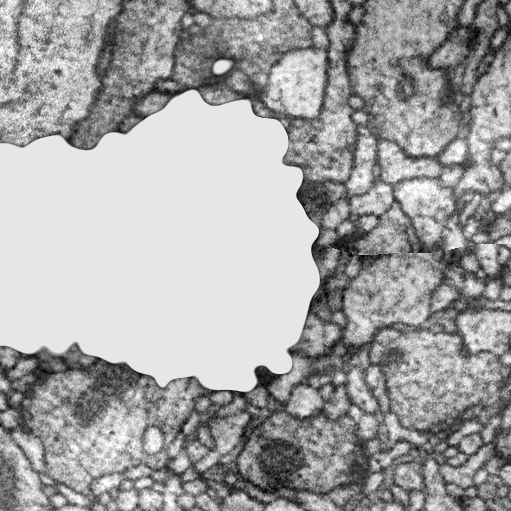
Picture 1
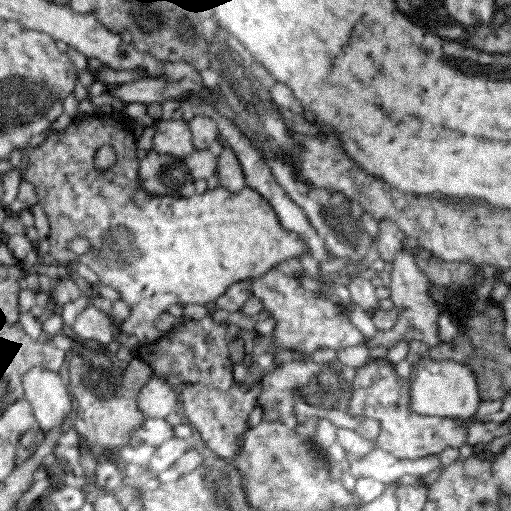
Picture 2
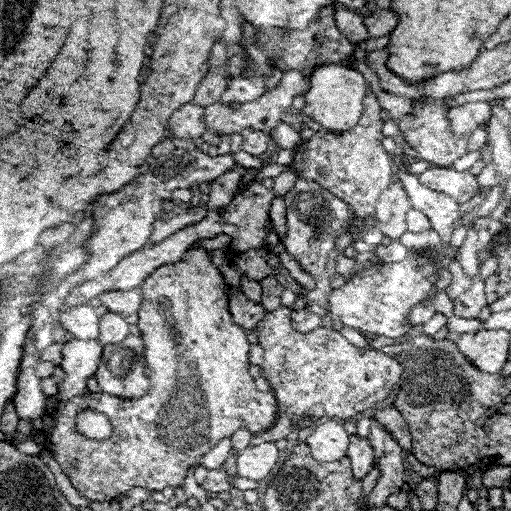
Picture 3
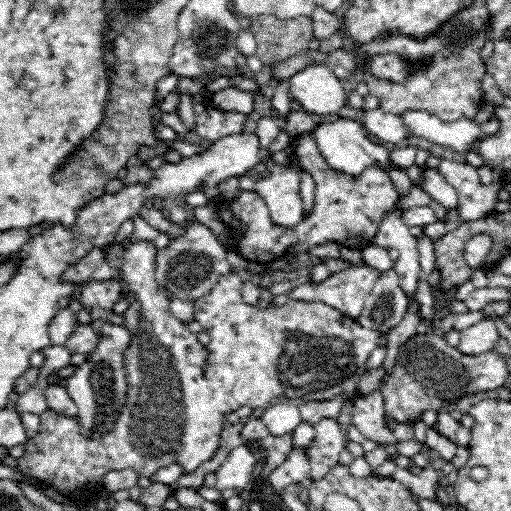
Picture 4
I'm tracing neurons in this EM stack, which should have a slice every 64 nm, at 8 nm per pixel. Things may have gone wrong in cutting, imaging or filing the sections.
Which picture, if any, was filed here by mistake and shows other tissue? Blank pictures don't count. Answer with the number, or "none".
none

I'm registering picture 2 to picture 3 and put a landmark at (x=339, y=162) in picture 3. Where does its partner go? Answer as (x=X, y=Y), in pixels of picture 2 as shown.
(x=381, y=405)

